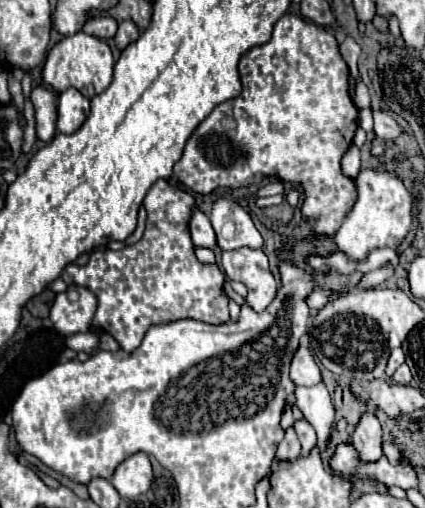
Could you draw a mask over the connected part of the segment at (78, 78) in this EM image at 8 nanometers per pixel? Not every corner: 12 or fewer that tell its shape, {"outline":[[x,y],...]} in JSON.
{"outline":[[84,32],[48,52],[40,76],[86,98],[110,84],[110,46]]}

